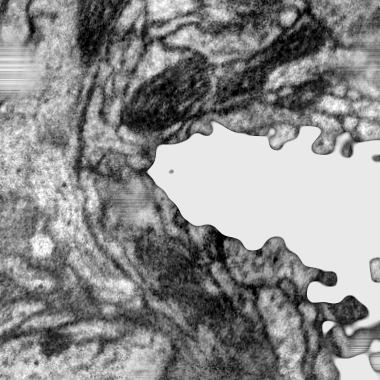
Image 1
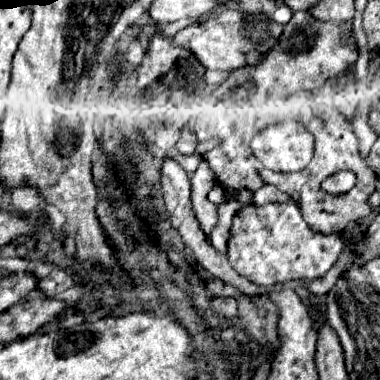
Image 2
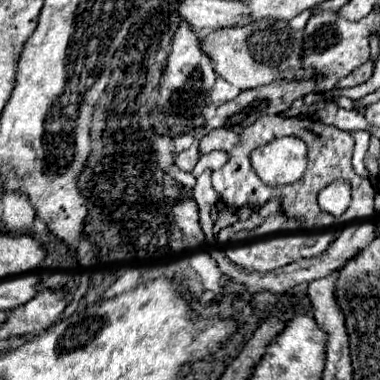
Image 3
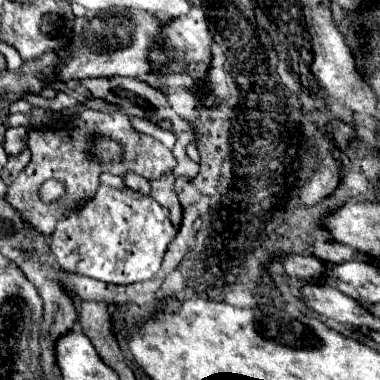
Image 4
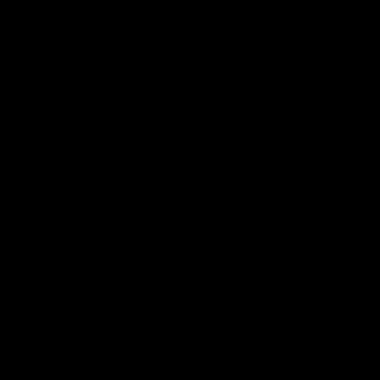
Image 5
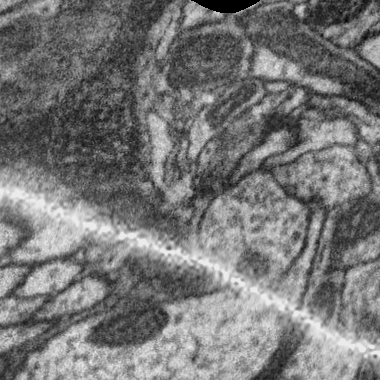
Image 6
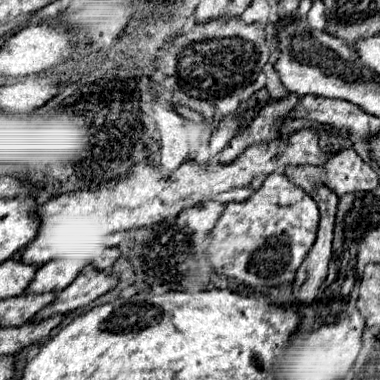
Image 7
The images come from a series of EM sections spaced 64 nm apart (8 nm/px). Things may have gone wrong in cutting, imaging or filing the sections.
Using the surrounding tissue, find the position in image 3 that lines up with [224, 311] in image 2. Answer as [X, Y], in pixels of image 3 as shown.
[214, 291]

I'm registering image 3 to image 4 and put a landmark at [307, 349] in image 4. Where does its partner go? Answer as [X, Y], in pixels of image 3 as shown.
[76, 347]

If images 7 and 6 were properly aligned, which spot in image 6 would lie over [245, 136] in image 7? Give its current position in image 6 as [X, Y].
[230, 128]

